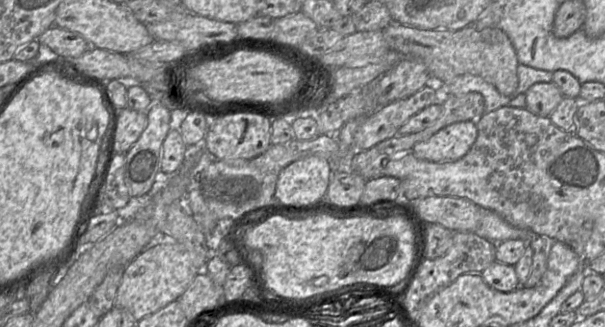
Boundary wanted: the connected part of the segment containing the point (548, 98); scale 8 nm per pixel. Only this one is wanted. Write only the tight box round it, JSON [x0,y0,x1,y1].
[526,82,564,116]

